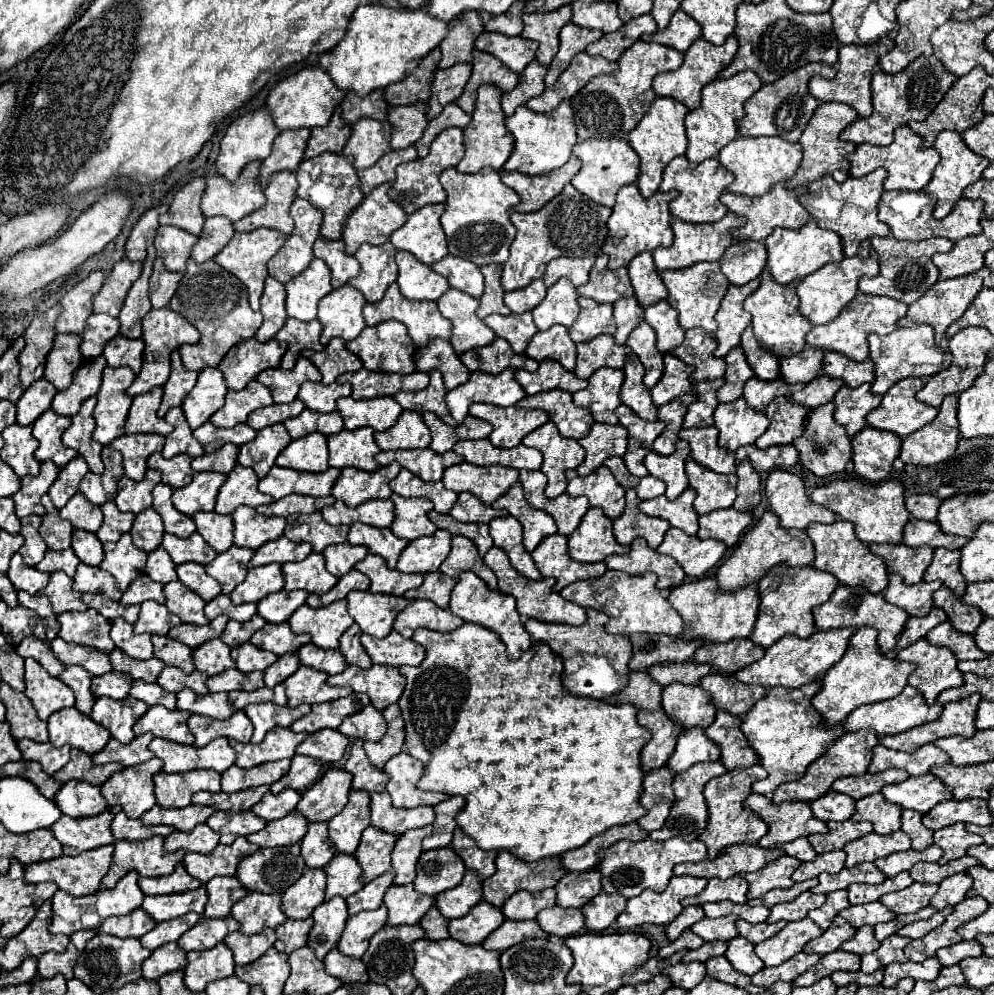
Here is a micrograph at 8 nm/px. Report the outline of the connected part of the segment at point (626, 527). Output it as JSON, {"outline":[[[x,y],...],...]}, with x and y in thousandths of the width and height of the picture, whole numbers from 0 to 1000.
{"outline":[[[631,492],[629,496],[631,501],[631,509],[627,519],[623,519],[617,525],[617,537],[621,541],[623,547],[635,547],[639,541],[649,541],[651,547],[655,551],[661,551],[667,545],[669,535],[675,531],[671,523],[667,521],[659,521],[659,519],[651,519],[643,513],[643,501],[639,496],[639,492]]]}

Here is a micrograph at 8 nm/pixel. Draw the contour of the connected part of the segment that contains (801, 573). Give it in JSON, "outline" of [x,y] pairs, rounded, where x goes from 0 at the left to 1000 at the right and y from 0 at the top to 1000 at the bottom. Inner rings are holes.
{"outline":[[[778,569],[772,579],[764,583],[764,595],[766,595],[766,607],[764,607],[764,619],[758,629],[756,643],[768,651],[774,651],[780,647],[784,641],[790,637],[800,637],[804,641],[814,641],[820,635],[820,625],[816,613],[828,605],[834,603],[838,593],[842,591],[842,581],[836,575],[822,573],[818,569],[808,569],[808,571],[790,571],[790,569]],[[786,579],[796,579],[798,585],[788,585],[784,591],[776,591],[780,583]]]}

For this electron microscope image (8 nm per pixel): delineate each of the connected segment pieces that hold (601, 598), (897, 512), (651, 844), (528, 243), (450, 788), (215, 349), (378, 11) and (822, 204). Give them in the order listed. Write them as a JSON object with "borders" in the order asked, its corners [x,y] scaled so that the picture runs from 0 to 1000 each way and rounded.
{"borders":[[[[611,573],[607,581],[593,581],[593,583],[582,583],[572,587],[570,591],[564,593],[564,599],[568,603],[574,603],[587,611],[599,611],[605,613],[613,619],[611,635],[615,637],[639,637],[639,635],[649,635],[649,637],[671,637],[671,639],[683,639],[687,635],[687,621],[671,601],[665,599],[661,593],[661,579],[659,577],[643,577],[635,579],[629,575],[621,573]]],[[[838,482],[832,488],[820,490],[816,503],[838,513],[844,521],[858,525],[862,541],[870,547],[904,547],[908,543],[908,531],[916,521],[910,511],[908,488],[904,482],[888,482],[884,486],[872,486],[868,482]]],[[[655,842],[645,846],[623,844],[615,852],[611,852],[609,862],[603,868],[607,878],[607,894],[611,898],[625,898],[629,903],[637,903],[645,898],[649,892],[667,896],[677,880],[677,870],[683,866],[705,866],[711,862],[711,852],[705,844],[689,846],[687,842],[675,842],[669,846],[659,846]]],[[[570,185],[562,197],[552,201],[540,213],[534,213],[534,215],[516,213],[514,223],[520,229],[520,237],[512,249],[514,255],[512,255],[510,263],[506,265],[506,277],[504,277],[506,289],[508,291],[522,291],[522,289],[530,287],[536,279],[528,279],[526,271],[528,271],[530,263],[534,263],[534,261],[542,265],[542,269],[540,269],[540,279],[542,279],[546,267],[550,267],[556,259],[562,259],[562,257],[582,257],[582,259],[603,257],[605,249],[609,245],[609,239],[611,239],[613,215],[615,215],[615,209],[593,201],[585,193],[578,193],[578,189],[574,185]]],[[[468,625],[462,629],[458,635],[436,635],[430,631],[422,631],[415,637],[415,643],[428,649],[430,659],[428,663],[418,669],[403,669],[401,675],[407,679],[409,689],[405,699],[401,702],[401,710],[405,714],[405,724],[407,724],[407,750],[409,756],[426,766],[428,770],[428,780],[422,784],[424,794],[434,794],[434,796],[446,796],[452,800],[466,800],[470,804],[470,810],[462,816],[460,828],[470,836],[484,854],[512,854],[524,864],[538,866],[550,860],[562,860],[566,856],[578,854],[587,848],[593,846],[595,840],[601,840],[603,836],[621,830],[621,828],[633,828],[643,824],[645,820],[651,818],[651,814],[643,808],[643,800],[647,796],[647,774],[645,774],[645,754],[647,750],[655,744],[655,736],[651,732],[643,730],[641,726],[641,712],[635,708],[611,708],[609,704],[597,704],[597,702],[582,702],[576,699],[566,687],[566,661],[554,655],[554,651],[548,645],[538,645],[524,661],[512,663],[508,655],[508,647],[504,641],[494,635],[488,629],[482,627],[472,627]]],[[[196,261],[188,263],[188,273],[184,275],[170,310],[186,318],[202,334],[202,342],[196,348],[182,348],[180,352],[186,370],[198,374],[210,368],[220,368],[226,354],[230,354],[236,346],[255,340],[265,324],[263,314],[257,314],[251,308],[248,289],[244,283],[220,269],[216,261],[208,261],[204,265],[198,265]]],[[[377,4],[361,6],[353,16],[345,40],[333,52],[329,74],[343,90],[369,96],[379,88],[387,88],[411,76],[420,68],[422,60],[444,44],[448,34],[450,24],[434,18],[428,8],[403,10]]],[[[882,169],[872,177],[866,179],[854,179],[848,185],[842,185],[836,175],[830,175],[826,181],[816,183],[812,189],[814,193],[804,197],[806,205],[812,209],[812,213],[822,221],[824,229],[838,231],[848,241],[850,257],[860,257],[866,243],[878,237],[894,237],[892,225],[888,225],[882,219],[882,205],[888,195],[888,181],[892,179],[890,169]]]]}

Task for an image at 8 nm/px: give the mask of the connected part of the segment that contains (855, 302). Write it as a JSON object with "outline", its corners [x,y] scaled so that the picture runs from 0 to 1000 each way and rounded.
{"outline":[[[864,293],[856,302],[856,306],[852,306],[852,310],[846,312],[846,316],[838,324],[818,328],[816,334],[812,336],[812,346],[828,350],[828,352],[840,352],[840,354],[846,354],[846,356],[866,364],[868,360],[872,360],[872,338],[876,334],[880,334],[880,336],[898,334],[902,330],[902,322],[908,320],[910,316],[912,316],[912,306],[908,306],[906,302]]]}

